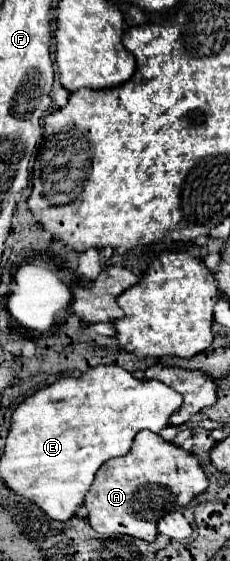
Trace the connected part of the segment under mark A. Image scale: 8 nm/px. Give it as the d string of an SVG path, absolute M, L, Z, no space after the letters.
M140 431L126 455L110 459L98 469L84 505L88 507L88 521L94 531L98 531L102 535L122 533L122 535L132 535L132 537L144 539L144 541L154 541L156 523L168 511L178 511L178 509L186 507L196 495L204 493L206 487L208 487L208 477L206 477L196 453L184 451L182 447L162 439L160 435L156 435L152 431Z

